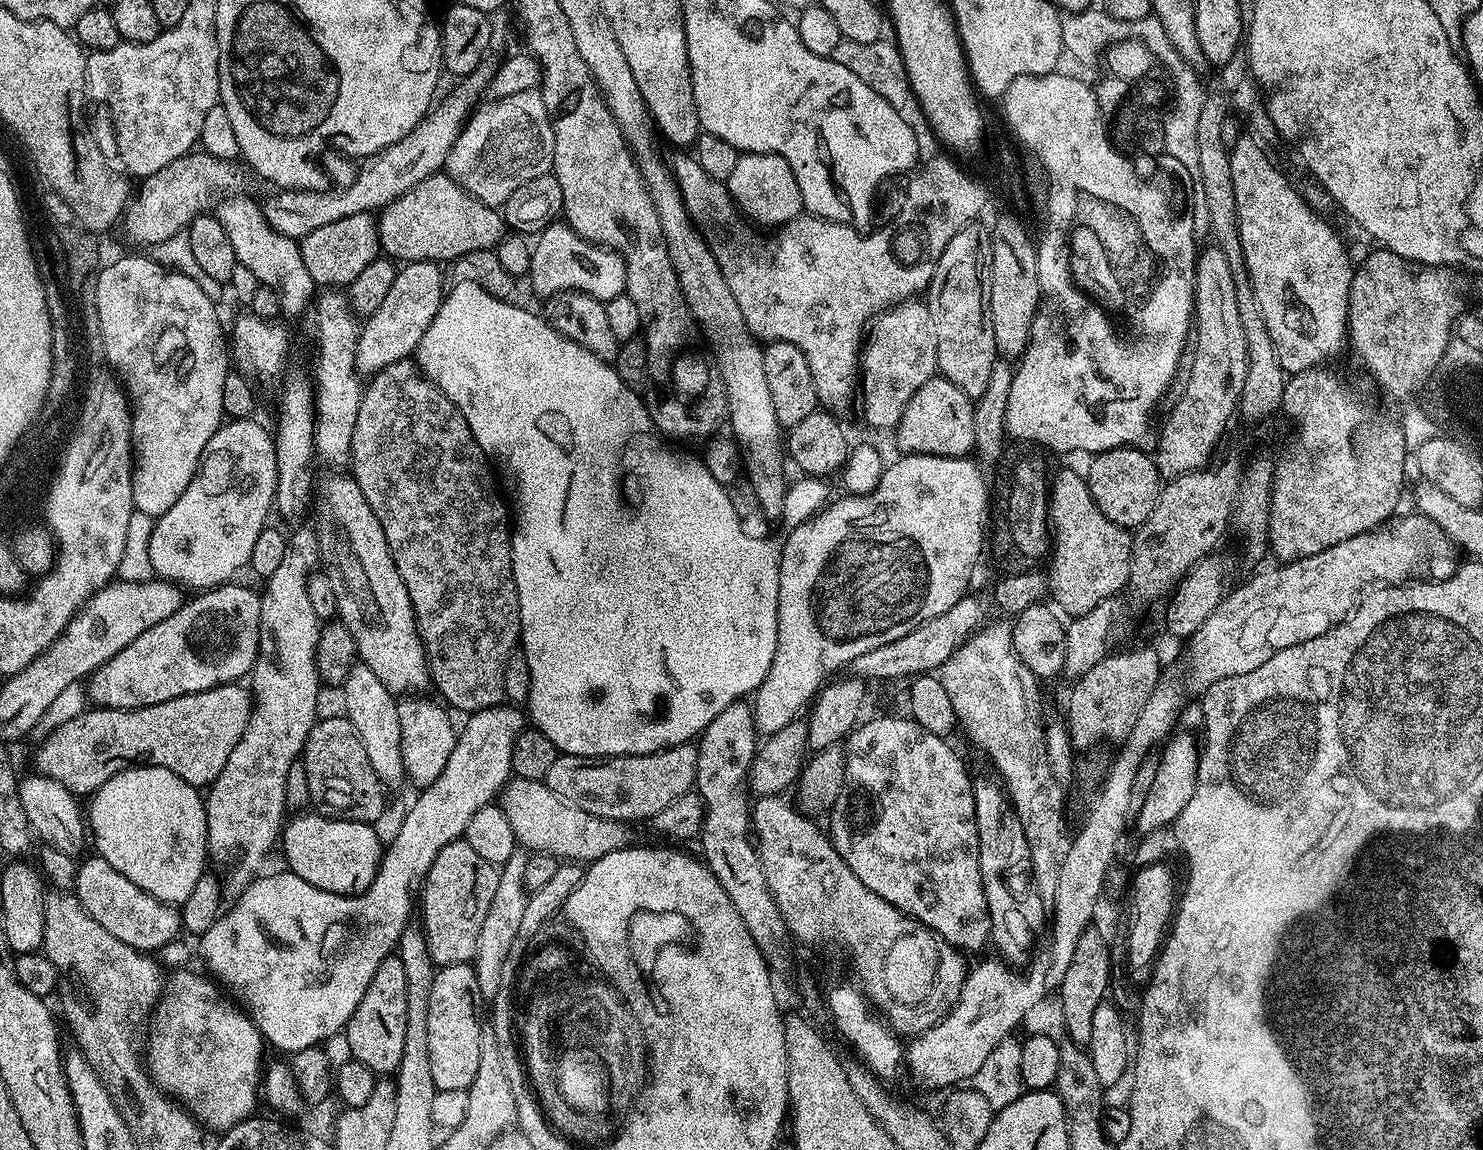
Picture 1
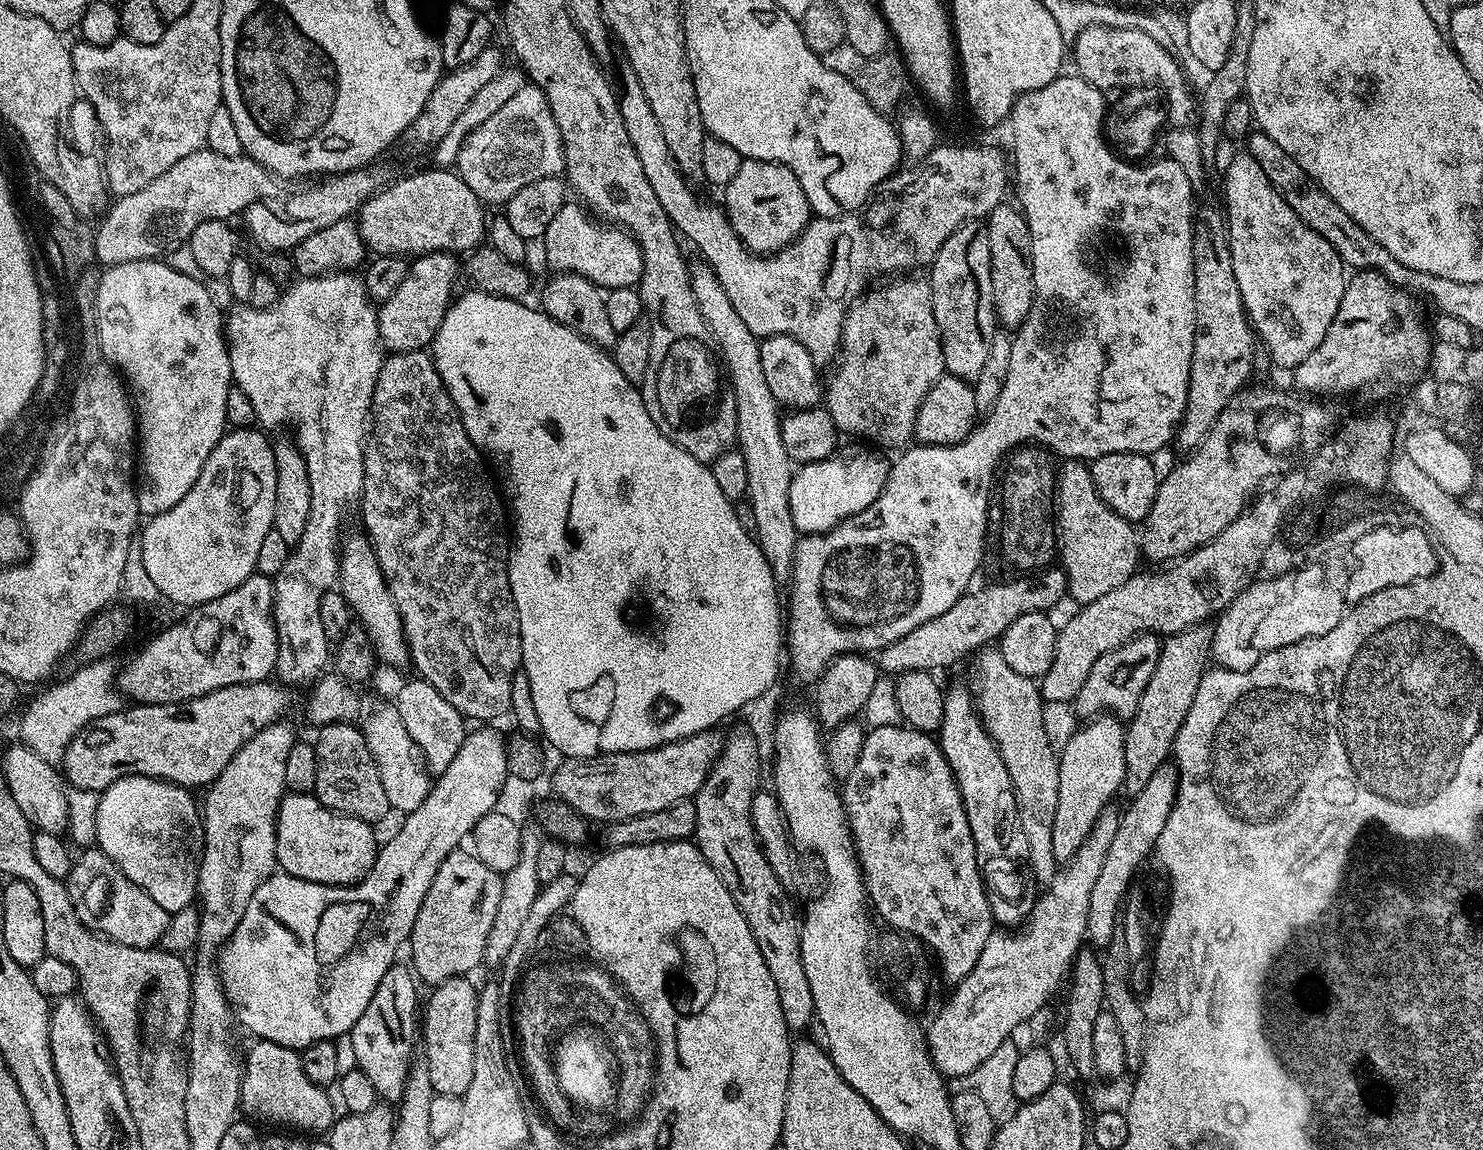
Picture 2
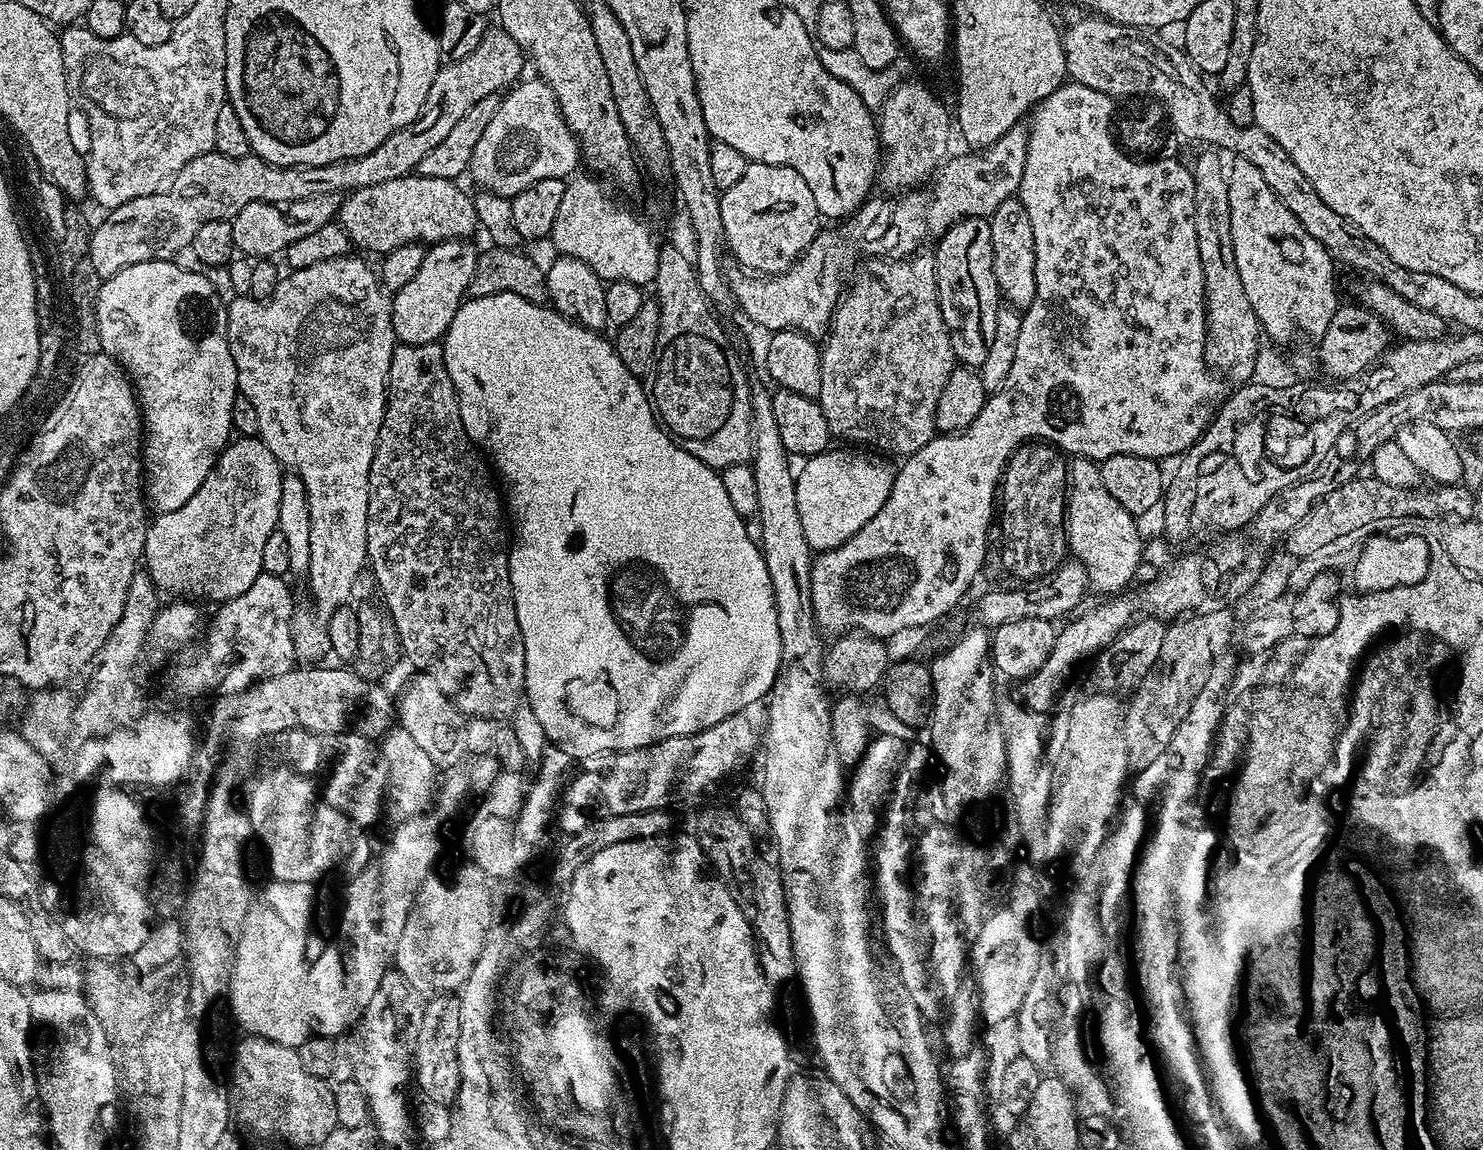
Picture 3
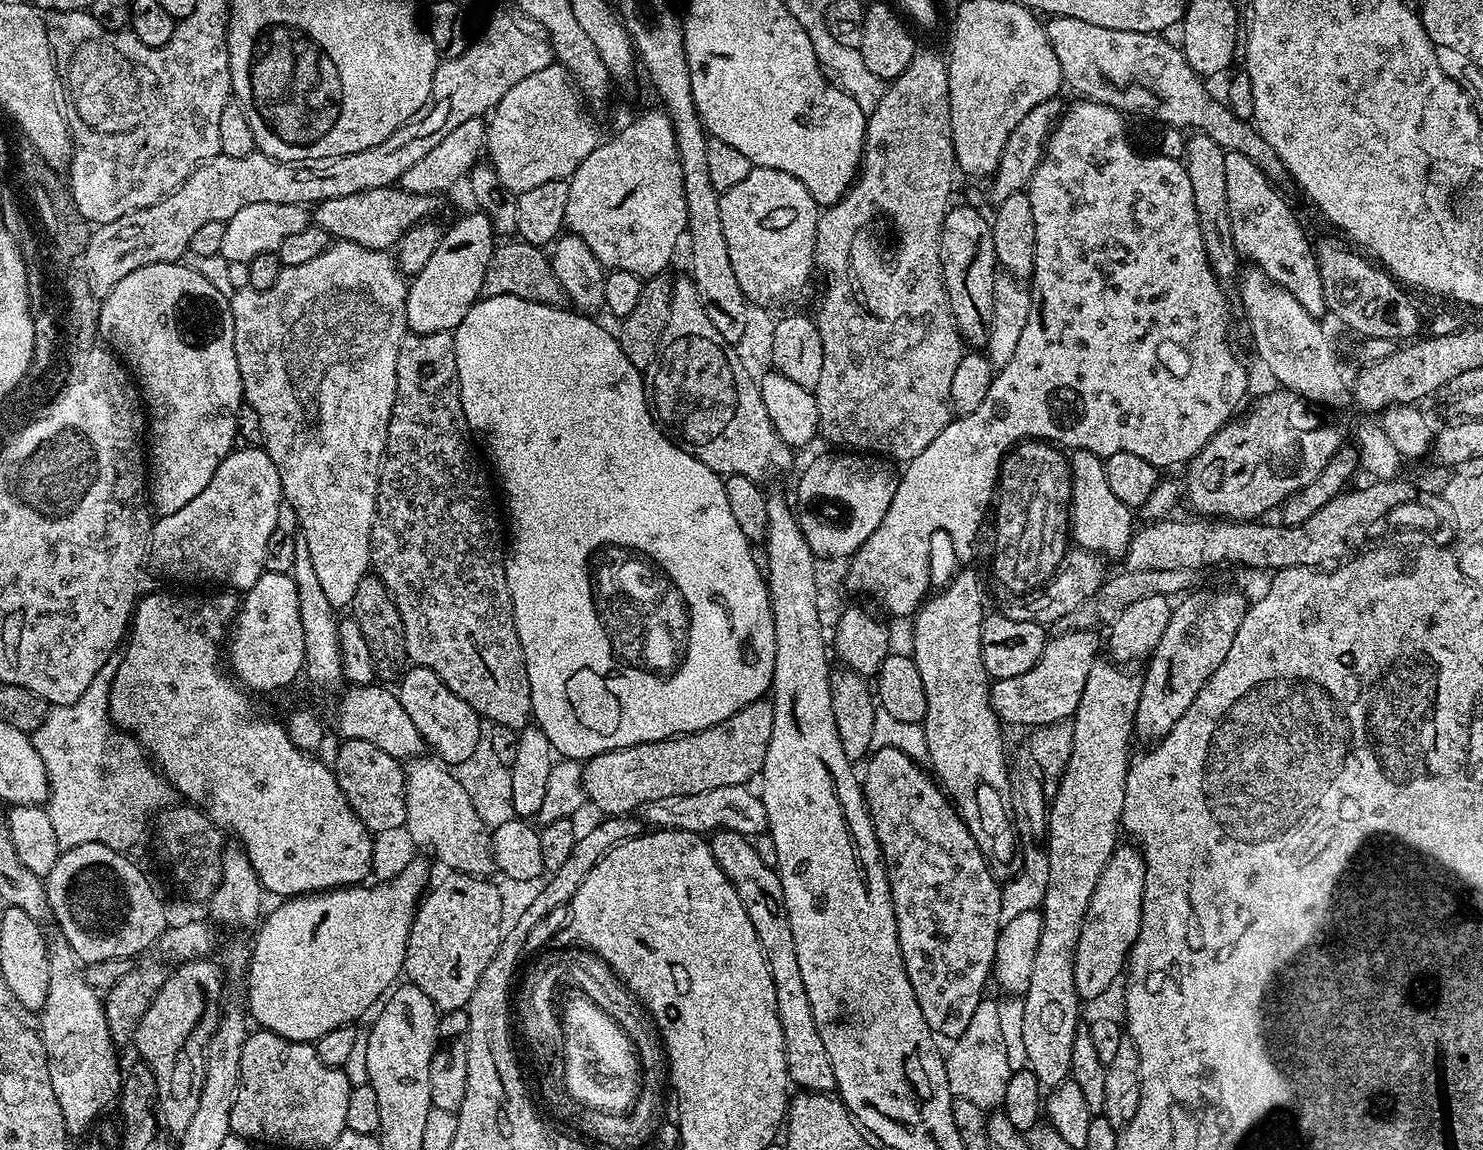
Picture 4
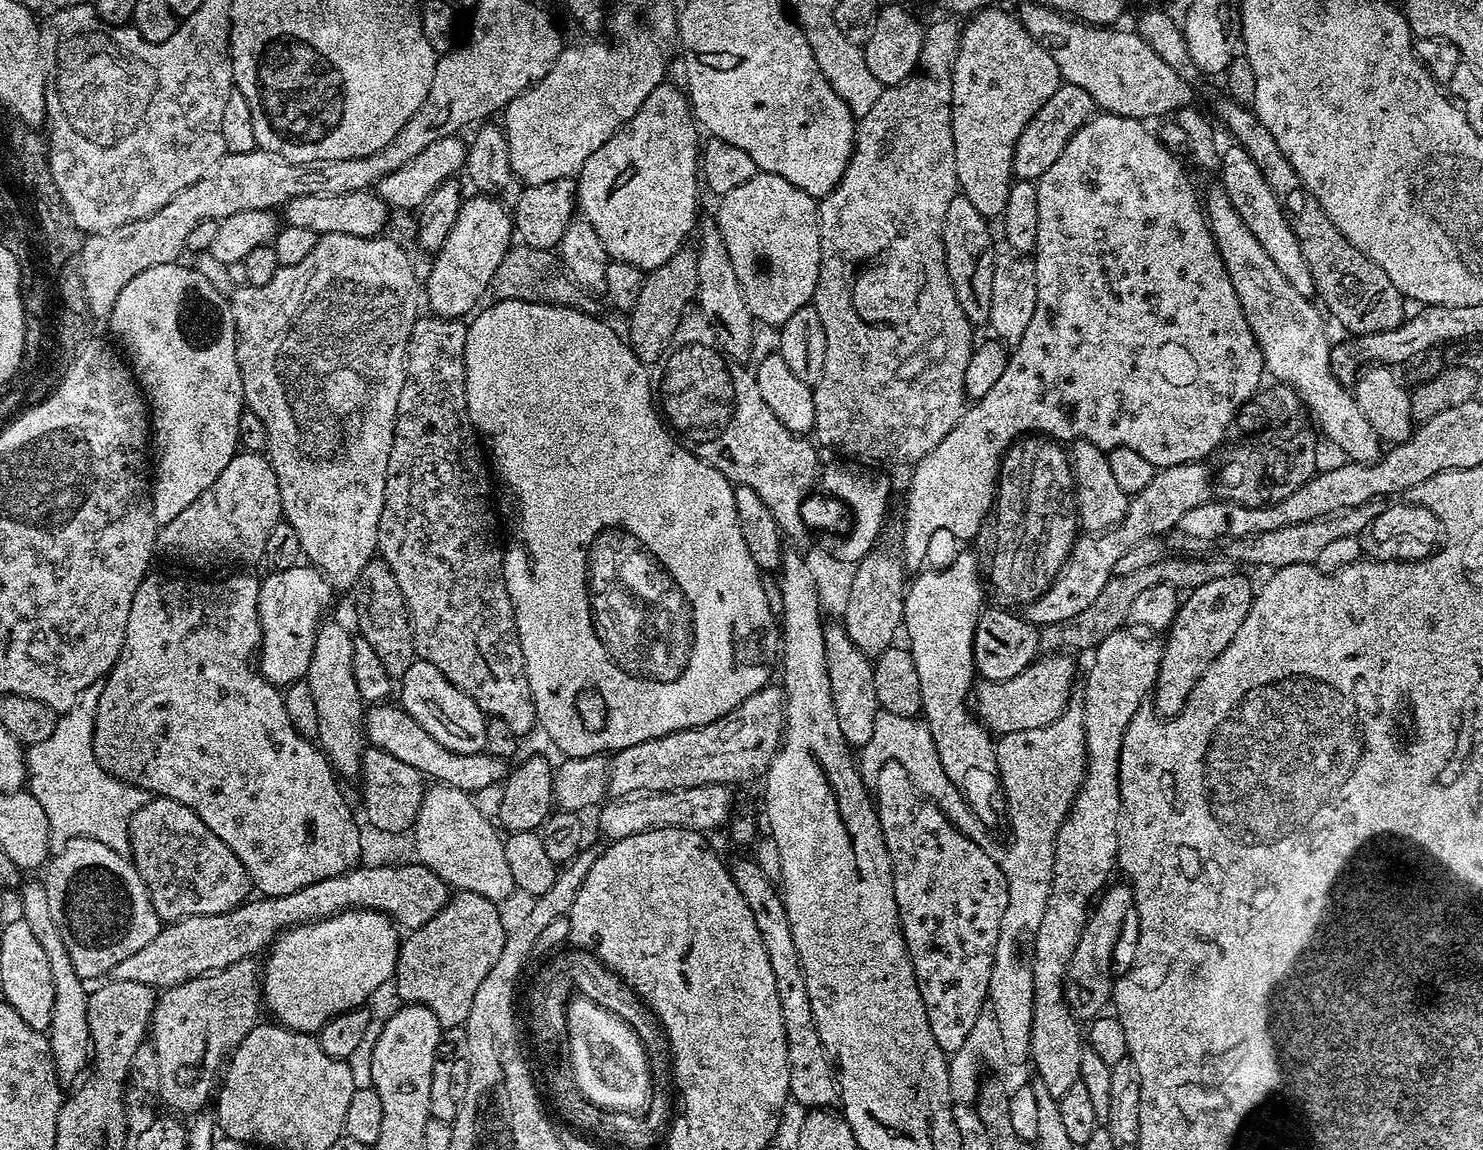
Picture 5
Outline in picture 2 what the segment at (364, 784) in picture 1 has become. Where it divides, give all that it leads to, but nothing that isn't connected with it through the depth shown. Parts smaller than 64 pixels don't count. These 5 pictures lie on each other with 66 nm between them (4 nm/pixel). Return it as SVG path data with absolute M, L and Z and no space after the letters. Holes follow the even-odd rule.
M326 724L314 738L317 776L314 795L324 808L365 820L373 826L390 812L386 790L378 778L378 766L366 746L363 731L356 724Z

